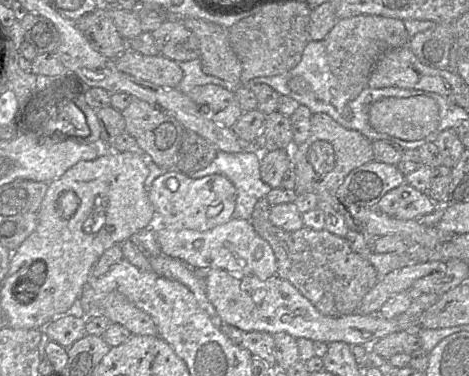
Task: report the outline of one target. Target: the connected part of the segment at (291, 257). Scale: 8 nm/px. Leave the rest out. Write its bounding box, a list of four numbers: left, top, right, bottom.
[250,199,378,316]

